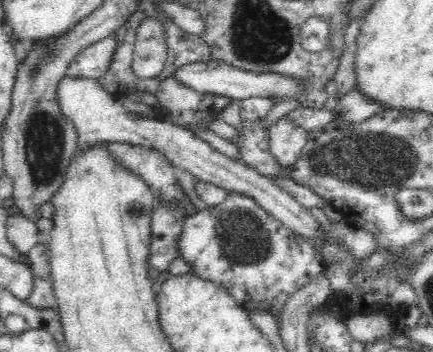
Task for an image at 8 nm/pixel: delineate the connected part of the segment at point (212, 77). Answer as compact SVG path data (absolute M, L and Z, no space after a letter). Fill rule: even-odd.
M209 59L207 62L196 62L181 66L171 74L180 84L187 86L197 92L213 92L232 98L232 100L243 100L251 96L295 96L299 90L307 90L300 80L294 80L279 73L252 73L240 68L235 68L221 60Z

